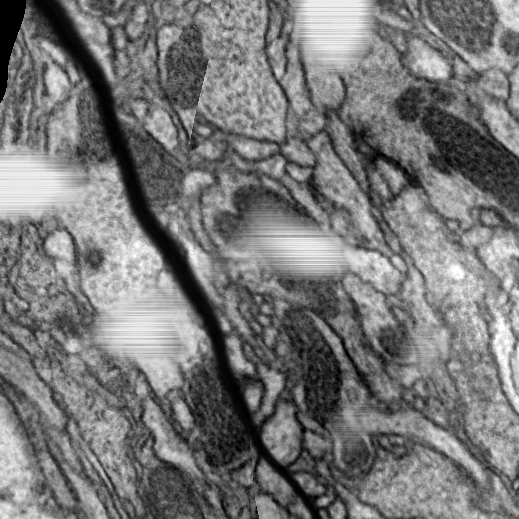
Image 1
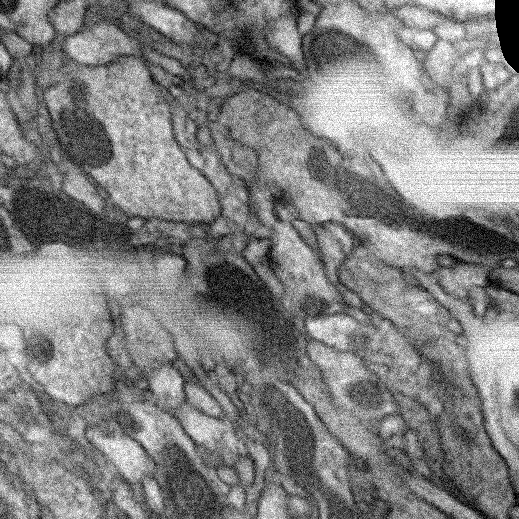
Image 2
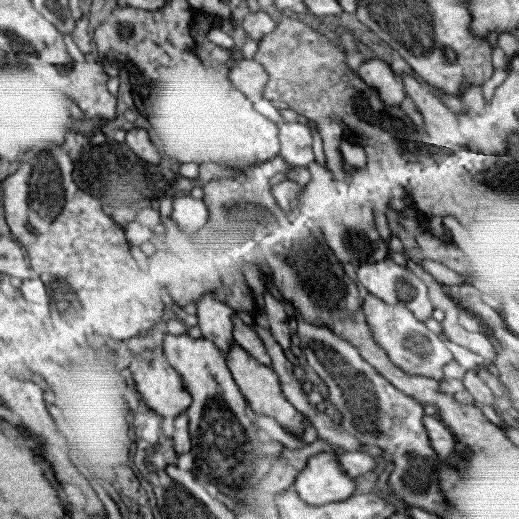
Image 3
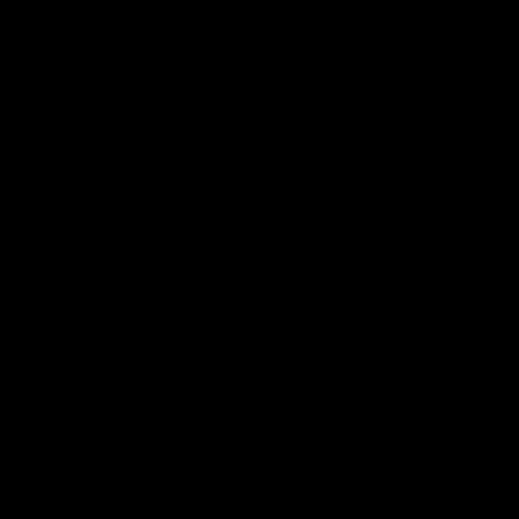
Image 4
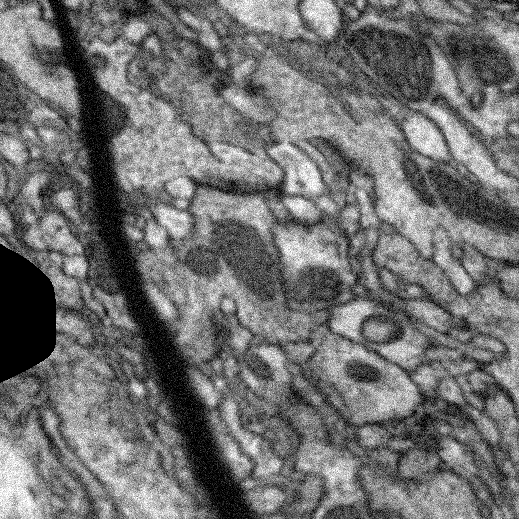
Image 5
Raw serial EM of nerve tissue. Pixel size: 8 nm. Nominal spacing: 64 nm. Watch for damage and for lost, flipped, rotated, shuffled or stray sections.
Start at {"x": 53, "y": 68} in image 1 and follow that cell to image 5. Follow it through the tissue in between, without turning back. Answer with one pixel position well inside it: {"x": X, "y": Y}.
{"x": 17, "y": 152}

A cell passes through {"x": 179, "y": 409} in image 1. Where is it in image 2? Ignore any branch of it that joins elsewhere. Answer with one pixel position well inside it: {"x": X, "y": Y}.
{"x": 155, "y": 497}

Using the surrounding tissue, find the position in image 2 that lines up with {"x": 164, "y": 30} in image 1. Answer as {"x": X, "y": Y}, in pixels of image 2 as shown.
{"x": 51, "y": 94}

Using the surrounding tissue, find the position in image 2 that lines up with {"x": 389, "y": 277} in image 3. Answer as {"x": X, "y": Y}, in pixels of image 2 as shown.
{"x": 341, "y": 328}

